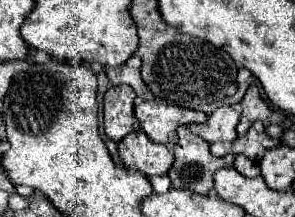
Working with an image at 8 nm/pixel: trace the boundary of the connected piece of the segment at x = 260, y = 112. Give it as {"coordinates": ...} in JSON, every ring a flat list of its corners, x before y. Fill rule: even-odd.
{"coordinates":[[251,85,241,101,241,121,237,125,237,135,245,135,247,129,251,127,251,123,255,121,267,121,271,109,269,105,261,99,259,95,259,89,255,85]]}

